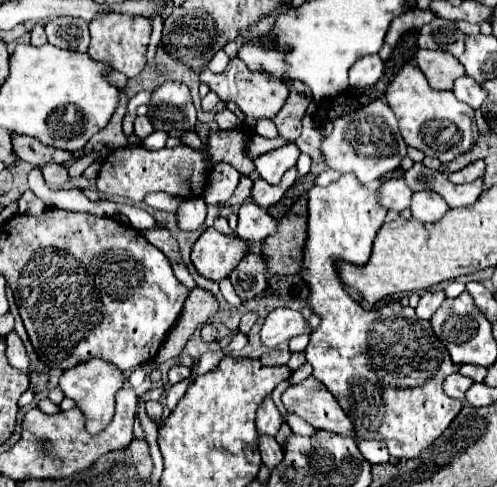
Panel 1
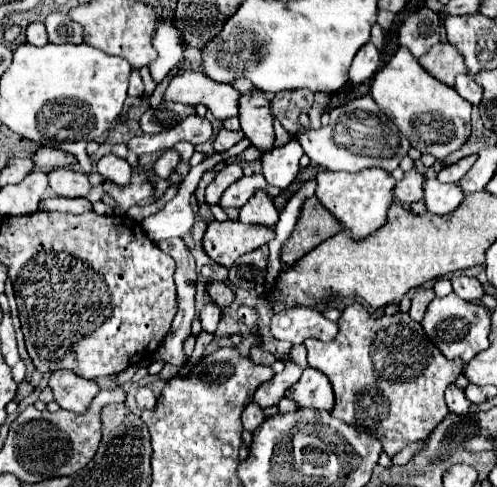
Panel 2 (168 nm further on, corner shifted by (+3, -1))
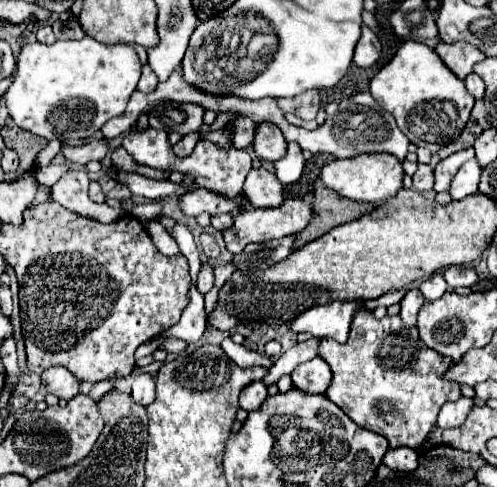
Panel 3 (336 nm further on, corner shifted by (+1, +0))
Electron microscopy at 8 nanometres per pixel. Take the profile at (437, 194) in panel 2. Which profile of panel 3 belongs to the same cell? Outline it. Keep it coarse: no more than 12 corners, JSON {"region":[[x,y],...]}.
{"region":[[465,162],[449,186],[453,200],[477,192],[481,168]]}

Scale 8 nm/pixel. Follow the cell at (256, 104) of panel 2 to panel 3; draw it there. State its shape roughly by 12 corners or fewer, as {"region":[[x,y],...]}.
{"region":[[277,126],[255,128],[253,150],[261,160],[285,156],[287,142]]}

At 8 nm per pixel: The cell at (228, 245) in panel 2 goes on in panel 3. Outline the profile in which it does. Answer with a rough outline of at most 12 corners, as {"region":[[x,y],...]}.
{"region":[[289,198],[277,210],[245,210],[223,230],[239,254],[251,242],[301,232],[309,198]]}

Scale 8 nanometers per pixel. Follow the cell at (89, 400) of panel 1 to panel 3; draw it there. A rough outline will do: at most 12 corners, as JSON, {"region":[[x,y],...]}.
{"region":[[63,366],[49,368],[43,386],[57,398],[79,394],[79,380]]}

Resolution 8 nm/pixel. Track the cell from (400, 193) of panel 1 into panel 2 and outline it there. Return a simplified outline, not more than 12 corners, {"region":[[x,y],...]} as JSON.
{"region":[[413,167],[395,185],[395,199],[415,203],[423,199],[425,175]]}

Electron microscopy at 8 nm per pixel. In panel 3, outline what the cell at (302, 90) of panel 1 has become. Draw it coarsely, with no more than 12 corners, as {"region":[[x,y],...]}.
{"region":[[317,90],[293,98],[277,98],[285,114],[315,120],[321,106]]}

